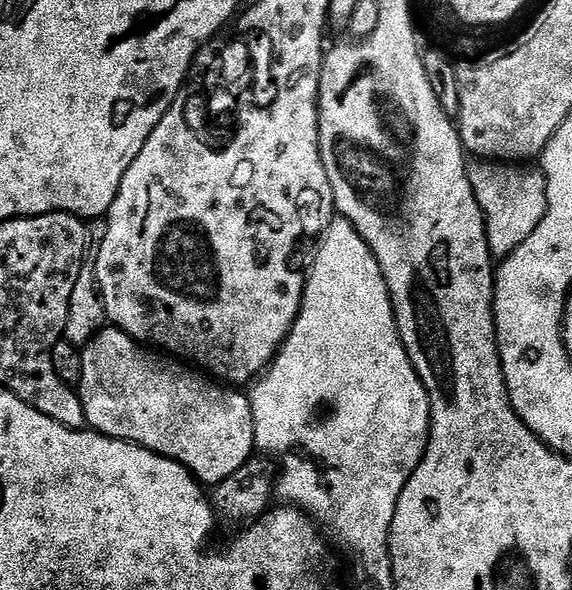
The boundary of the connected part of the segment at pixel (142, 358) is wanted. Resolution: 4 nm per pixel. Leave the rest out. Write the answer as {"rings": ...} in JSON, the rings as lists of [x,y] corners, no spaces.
{"rings":[[[105,326],[101,328],[100,331],[97,332],[96,337],[83,345],[82,351],[84,354],[82,358],[82,382],[80,383],[78,391],[80,401],[84,407],[84,413],[88,419],[87,427],[91,429],[91,431],[101,432],[104,436],[109,436],[115,440],[125,440],[131,444],[137,444],[146,450],[156,452],[159,456],[170,458],[174,462],[181,464],[191,476],[195,476],[201,485],[204,486],[220,484],[226,478],[230,478],[230,474],[234,474],[234,470],[242,470],[245,462],[253,459],[254,453],[256,452],[254,414],[252,413],[252,401],[245,393],[244,396],[240,393],[243,391],[237,390],[232,386],[225,386],[223,383],[217,382],[215,379],[209,378],[207,375],[201,374],[199,371],[193,370],[191,367],[185,366],[175,359],[169,358],[167,355],[157,354],[155,351],[149,350],[145,345],[141,344],[140,341],[135,340],[132,336],[126,335],[122,329],[115,326]]]}

